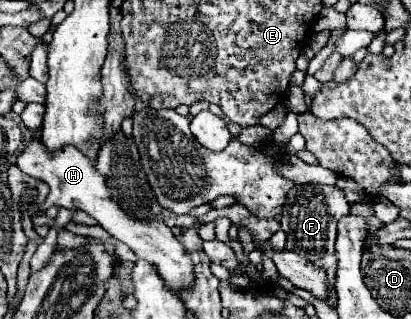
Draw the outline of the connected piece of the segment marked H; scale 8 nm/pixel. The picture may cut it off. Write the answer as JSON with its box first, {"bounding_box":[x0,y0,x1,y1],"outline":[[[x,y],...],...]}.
{"bounding_box":[17,129,193,291],"outline":[[[37,129],[31,135],[29,145],[17,155],[17,167],[21,171],[25,171],[27,175],[45,181],[51,187],[45,203],[41,205],[41,209],[37,211],[36,215],[43,215],[53,205],[65,207],[65,209],[73,209],[73,211],[85,211],[91,217],[95,217],[99,221],[99,225],[111,237],[115,237],[115,239],[123,241],[125,245],[129,245],[139,259],[145,259],[151,265],[155,265],[157,273],[163,277],[165,283],[173,285],[173,289],[181,291],[183,287],[189,287],[193,283],[193,261],[191,261],[189,253],[185,251],[185,247],[171,233],[171,229],[165,223],[137,221],[137,219],[129,217],[113,201],[111,189],[109,189],[105,177],[95,169],[95,163],[89,161],[79,149],[65,147],[65,149],[59,149],[57,153],[49,153],[45,149],[43,141],[41,141],[41,129]]]}

